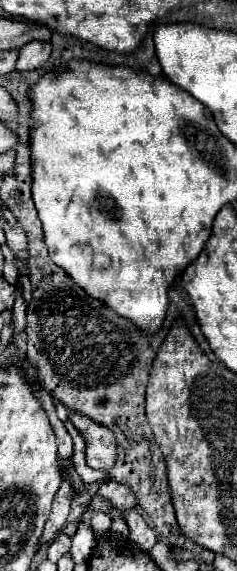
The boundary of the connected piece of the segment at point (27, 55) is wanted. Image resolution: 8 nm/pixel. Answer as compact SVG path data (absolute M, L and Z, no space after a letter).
M29 42L19 50L19 60L17 60L17 72L33 72L41 68L51 54L51 44L49 42Z

